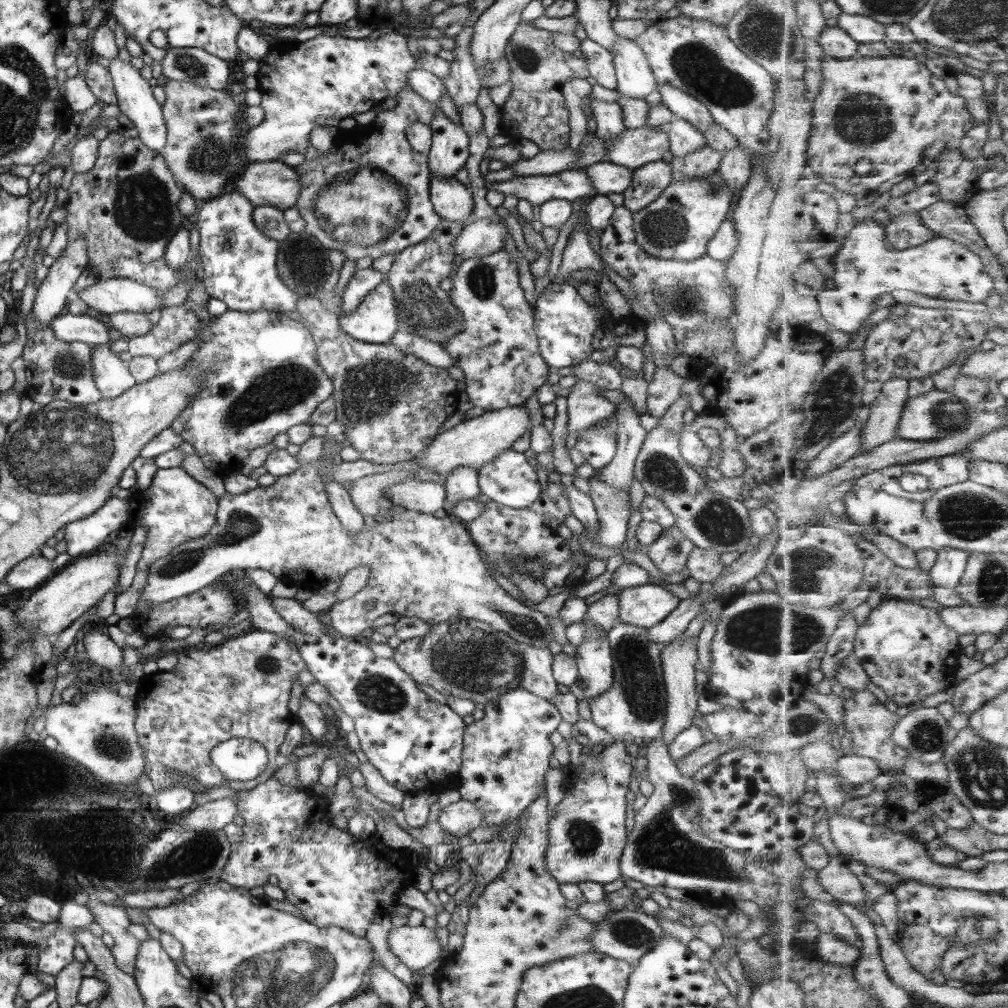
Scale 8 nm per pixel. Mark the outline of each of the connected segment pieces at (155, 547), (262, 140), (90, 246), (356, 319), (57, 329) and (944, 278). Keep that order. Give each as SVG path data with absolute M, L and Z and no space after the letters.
M179 468L157 469L150 485L139 493L134 493L131 501L124 501L110 496L95 512L85 518L67 522L63 527L66 553L72 558L93 555L97 548L107 539L113 538L113 532L124 527L144 528L144 544L138 560L136 580L129 588L122 590L114 599L114 614L120 618L132 616L135 601L141 592L140 583L148 570L148 566L159 558L165 558L175 546L195 538L201 538L215 524L218 499L185 471Z
M397 29L391 32L386 32L385 34L380 34L375 40L368 40L367 37L362 39L353 39L348 37L341 37L340 35L328 36L321 34L321 36L315 36L315 38L308 39L304 42L286 42L281 43L277 42L270 45L270 49L267 51L267 54L264 58L258 63L259 70L255 75L258 82L258 91L261 93L260 105L264 110L263 120L254 127L246 129L241 134L240 140L240 150L241 156L247 162L265 162L265 161L277 161L281 160L280 156L282 153L287 152L288 150L294 150L303 154L305 147L309 145L308 136L309 132L317 126L336 126L339 129L342 128L344 120L350 119L351 115L359 114L360 112L367 112L367 110L373 108L374 106L393 98L397 101L398 104L398 94L403 86L406 85L407 74L411 70L417 68L416 60L413 59L409 51L407 50L407 45L405 34L400 33Z
M119 126L115 129L115 132L108 132L103 140L98 142L97 146L97 156L93 166L88 171L82 173L75 173L72 176L71 182L68 189L68 199L63 204L65 210L67 210L67 215L65 217L65 222L67 223L67 240L75 238L77 235L84 236L84 241L86 242L87 249L87 264L96 267L98 271L97 278L111 280L115 278L115 275L111 273L111 262L117 261L117 259L131 259L137 261L141 264L149 264L149 262L155 262L163 254L163 249L167 244L168 238L174 236L176 228L186 220L177 209L177 199L180 195L180 189L177 188L175 180L171 174L171 171L166 167L164 163L164 158L162 152L156 152L147 148L138 137L138 132L134 128L124 128Z
M385 278L362 299L350 316L337 318L339 330L351 340L385 345L399 328L395 302Z
M63 312L51 320L48 328L51 329L53 337L63 343L79 342L93 348L110 341L103 323L89 314L71 315Z
M872 218L853 222L841 247L831 262L835 287L824 289L818 298L823 319L829 329L855 333L873 312L875 301L893 290L908 290L934 299L984 303L994 290L994 279L989 275L982 257L965 244L944 236L907 248L895 250L886 242L886 230Z

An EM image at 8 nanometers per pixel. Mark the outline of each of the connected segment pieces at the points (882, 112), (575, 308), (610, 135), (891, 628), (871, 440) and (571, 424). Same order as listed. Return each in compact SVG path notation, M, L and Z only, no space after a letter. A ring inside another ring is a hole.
M857 54L848 59L824 55L823 83L817 98L814 98L814 117L809 137L807 162L829 182L849 194L869 194L879 184L899 176L913 175L921 169L923 150L942 140L948 145L957 144L977 124L967 110L961 95L949 92L945 82L937 78L929 68L909 54L891 55L887 58L871 58ZM861 161L870 162L872 169L857 175L855 166Z
M553 282L545 286L535 300L534 318L539 356L551 371L588 359L593 351L595 330L606 331L606 325L598 322L595 312L591 314L588 303L578 295L575 287L566 283Z
M593 99L588 103L595 121L596 138L603 141L612 141L625 128L622 125L620 106L614 102Z
M901 598L886 599L872 609L864 624L858 625L854 653L870 680L886 693L893 704L907 706L955 686L955 674L959 672L963 658L962 647L959 646L960 634L943 622L937 609L912 604Z
M890 378L870 406L871 414L862 429L862 452L897 438L895 430L902 421L910 400L910 380Z
M582 380L572 384L570 393L566 396L566 412L567 412L567 426L565 426L566 434L575 432L579 434L581 430L588 429L591 425L595 425L598 422L611 419L616 410L616 406L608 402L605 397L598 395L600 392L594 384L590 382L583 382Z

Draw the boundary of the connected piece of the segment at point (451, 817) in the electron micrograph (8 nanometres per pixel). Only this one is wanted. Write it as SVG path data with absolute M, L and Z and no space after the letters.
M457 800L457 802L443 808L437 816L437 824L441 830L453 837L465 837L473 828L479 828L483 822L481 811L473 804Z

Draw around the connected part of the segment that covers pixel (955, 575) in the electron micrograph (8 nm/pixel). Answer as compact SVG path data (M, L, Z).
M941 549L930 570L936 586L956 589L968 566L970 554L957 549Z

